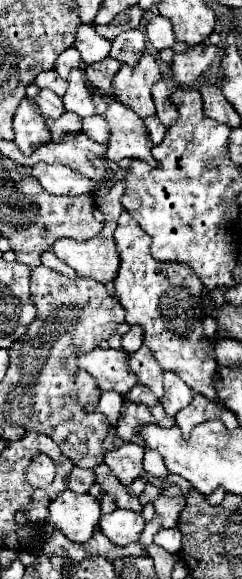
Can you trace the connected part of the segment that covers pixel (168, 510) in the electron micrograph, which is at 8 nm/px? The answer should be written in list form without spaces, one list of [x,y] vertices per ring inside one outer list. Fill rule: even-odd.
[[[160,492],[154,500],[152,500],[156,514],[162,518],[162,528],[174,528],[178,524],[178,516],[186,506],[186,498],[184,496],[164,496],[164,492]]]

